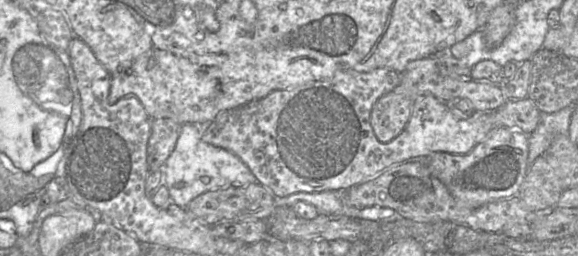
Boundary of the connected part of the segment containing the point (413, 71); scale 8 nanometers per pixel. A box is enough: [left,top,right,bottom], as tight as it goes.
[370,56,506,143]

